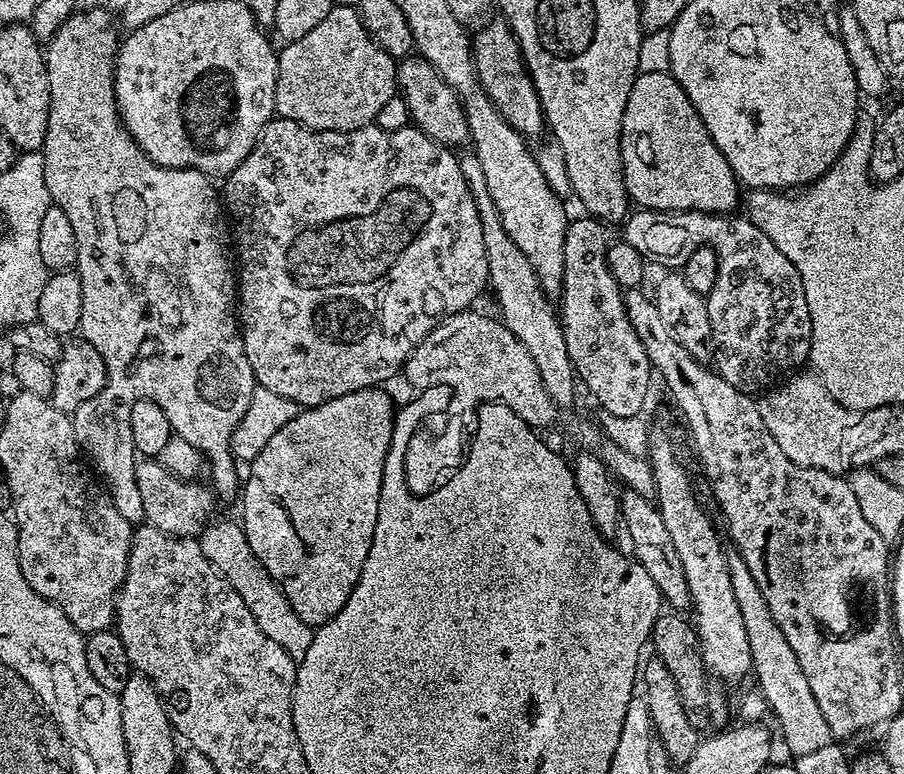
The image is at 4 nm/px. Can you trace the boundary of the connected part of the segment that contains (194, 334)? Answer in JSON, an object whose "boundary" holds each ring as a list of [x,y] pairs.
{"boundary":[[[92,8],[89,12],[83,10],[77,11],[75,14],[68,17],[64,24],[56,32],[55,36],[46,44],[46,63],[48,66],[48,81],[50,82],[50,110],[48,111],[48,129],[46,130],[46,138],[44,139],[44,177],[46,178],[46,190],[50,190],[50,198],[55,207],[62,209],[66,214],[66,218],[70,218],[70,227],[74,230],[74,242],[78,242],[78,258],[76,259],[75,273],[80,277],[82,282],[82,318],[78,329],[82,339],[94,346],[94,350],[98,350],[98,354],[102,354],[102,362],[106,366],[106,374],[108,380],[112,384],[116,384],[116,392],[124,392],[124,400],[136,399],[136,402],[155,402],[156,408],[161,408],[162,415],[170,418],[170,426],[174,430],[174,435],[180,440],[190,442],[194,446],[194,450],[200,452],[201,461],[206,462],[206,477],[207,483],[214,486],[217,493],[237,491],[238,484],[235,484],[236,476],[232,471],[238,467],[237,461],[232,454],[232,429],[238,426],[240,421],[240,413],[246,410],[246,406],[250,406],[250,398],[257,388],[257,382],[254,378],[254,370],[250,366],[250,362],[246,358],[246,350],[244,349],[244,339],[240,336],[240,325],[238,323],[237,313],[234,311],[234,305],[238,300],[238,272],[234,267],[234,248],[230,243],[230,224],[226,219],[225,209],[222,207],[221,197],[218,195],[216,188],[211,179],[205,176],[204,173],[194,170],[193,168],[163,168],[158,166],[152,159],[144,153],[139,146],[134,143],[132,136],[124,129],[120,122],[120,112],[116,109],[116,95],[114,94],[114,78],[112,77],[112,69],[116,58],[116,50],[118,47],[118,36],[111,32],[112,20],[100,8]]]}

